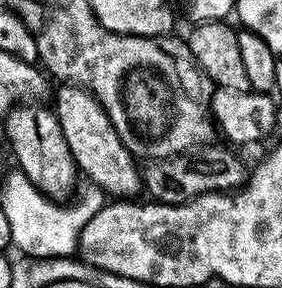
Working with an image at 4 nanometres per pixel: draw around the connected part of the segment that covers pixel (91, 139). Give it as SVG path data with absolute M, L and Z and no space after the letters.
M60 85L57 88L54 110L62 125L62 137L66 137L66 145L70 145L77 172L113 200L128 201L139 196L136 194L142 191L142 171L138 160L129 153L126 145L122 145L122 137L118 137L100 102L84 87Z

